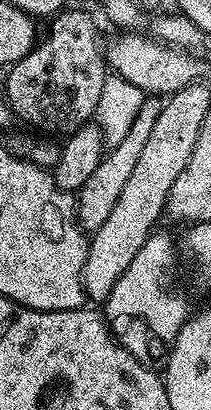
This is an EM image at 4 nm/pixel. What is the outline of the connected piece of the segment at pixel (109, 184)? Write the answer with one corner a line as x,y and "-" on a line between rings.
150,95
143,100
140,112
132,123
132,131
128,131
128,135
123,141
119,145
113,146
108,155
103,156
100,167
96,167
96,171
92,171
88,183
84,183
84,187
78,190
76,208
78,223
83,229
87,231
98,229
100,223
104,223
104,219
108,219
112,207
116,207
116,199
120,199
120,191
124,191
126,182
132,175
132,170
140,160
140,151
143,150
144,143
148,143
148,135
151,134
152,127
155,126
156,119
160,116
162,102
163,98
158,95

